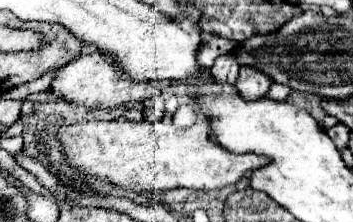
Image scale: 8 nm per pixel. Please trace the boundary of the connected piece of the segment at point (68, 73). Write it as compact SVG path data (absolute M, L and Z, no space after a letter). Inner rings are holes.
M93 52L89 56L79 56L67 66L59 68L57 78L53 80L51 88L57 92L61 98L67 98L75 104L87 104L87 106L97 106L97 108L113 108L131 100L145 100L155 96L155 90L163 90L175 86L171 82L129 82L123 78L123 72L115 68L115 62L111 56L103 52Z

